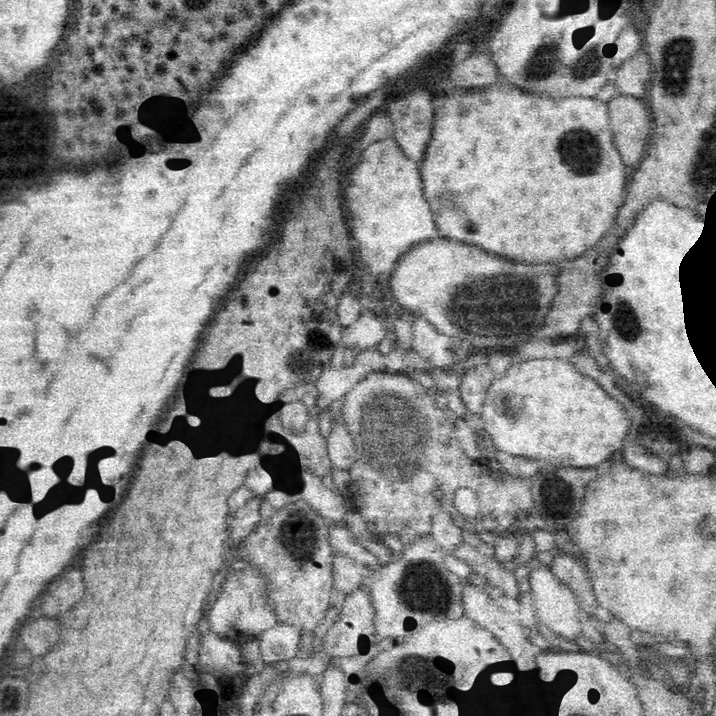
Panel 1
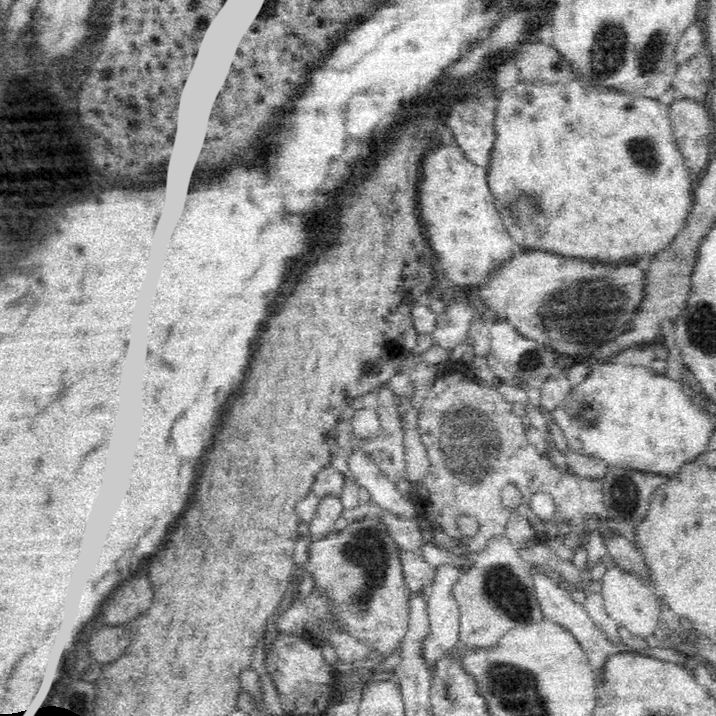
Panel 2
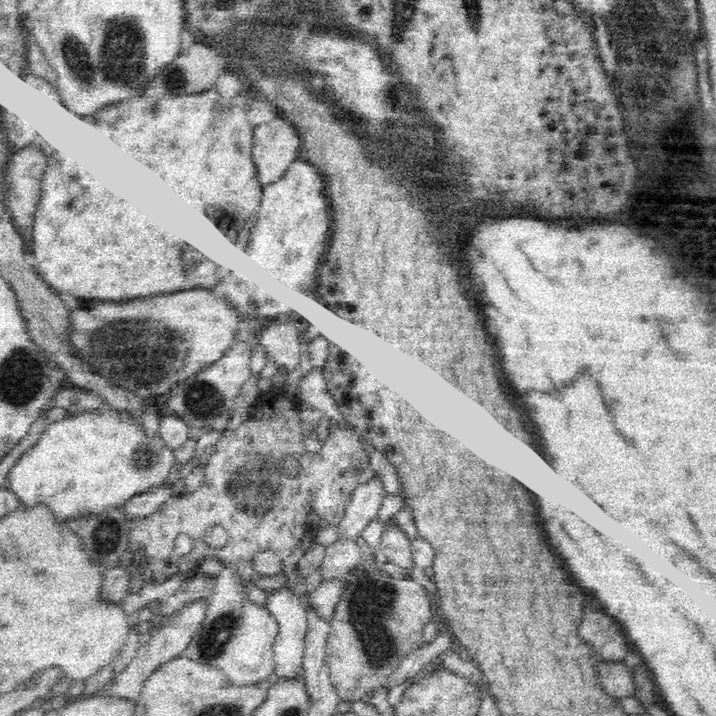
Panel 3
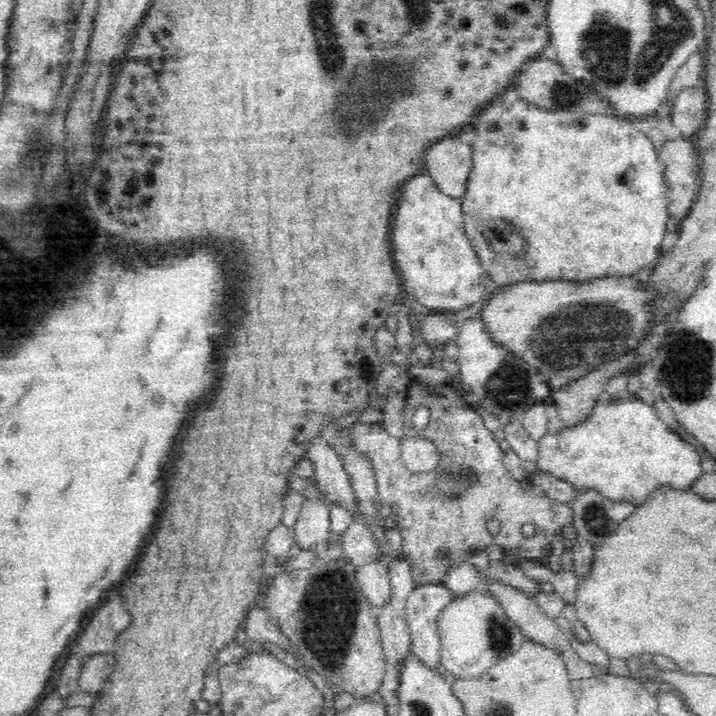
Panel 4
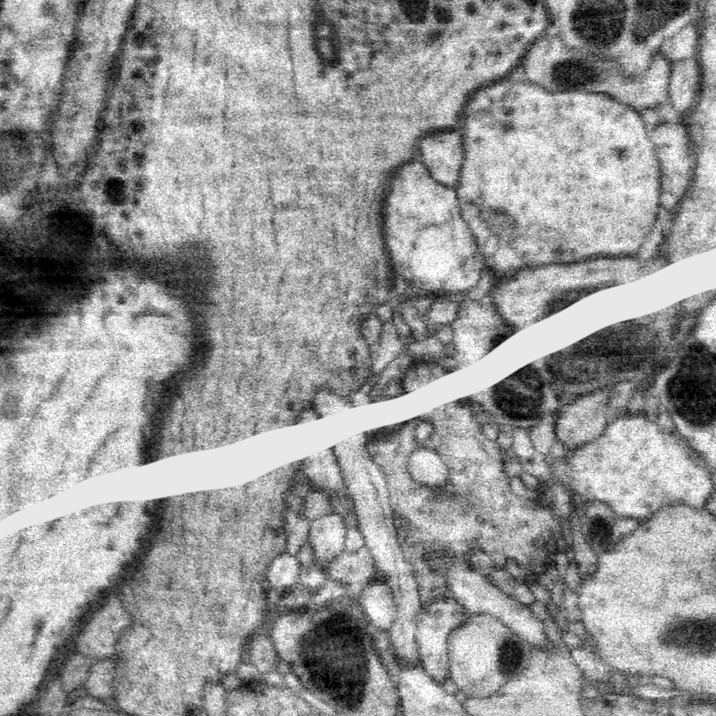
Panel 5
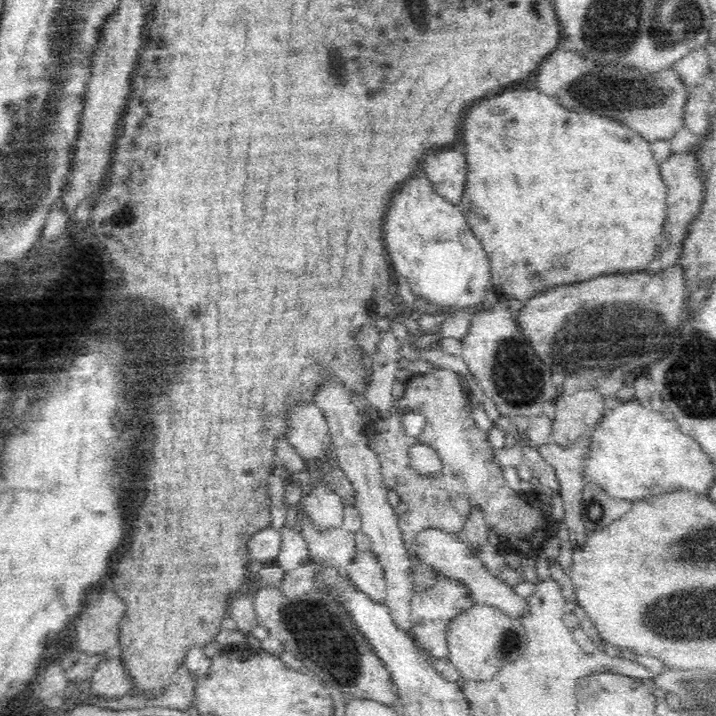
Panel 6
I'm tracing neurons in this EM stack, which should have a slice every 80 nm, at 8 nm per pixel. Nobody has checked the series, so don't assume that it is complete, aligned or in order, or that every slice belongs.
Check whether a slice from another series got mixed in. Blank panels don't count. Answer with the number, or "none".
none

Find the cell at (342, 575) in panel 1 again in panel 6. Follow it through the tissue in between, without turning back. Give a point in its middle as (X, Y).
(366, 574)

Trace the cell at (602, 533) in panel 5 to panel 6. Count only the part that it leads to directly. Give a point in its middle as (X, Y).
(599, 511)

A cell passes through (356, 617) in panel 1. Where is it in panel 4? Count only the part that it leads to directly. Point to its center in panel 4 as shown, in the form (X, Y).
(426, 601)

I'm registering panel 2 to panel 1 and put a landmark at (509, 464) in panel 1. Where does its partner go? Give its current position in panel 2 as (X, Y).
(582, 468)

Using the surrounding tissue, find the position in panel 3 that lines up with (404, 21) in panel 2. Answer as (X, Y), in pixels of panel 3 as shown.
(337, 34)

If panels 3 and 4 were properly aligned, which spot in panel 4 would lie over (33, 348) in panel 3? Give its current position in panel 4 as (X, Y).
(668, 329)

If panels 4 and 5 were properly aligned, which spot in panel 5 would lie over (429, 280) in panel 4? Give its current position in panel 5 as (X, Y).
(423, 264)

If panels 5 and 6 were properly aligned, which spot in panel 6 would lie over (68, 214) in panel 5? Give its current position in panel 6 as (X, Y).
(75, 234)

